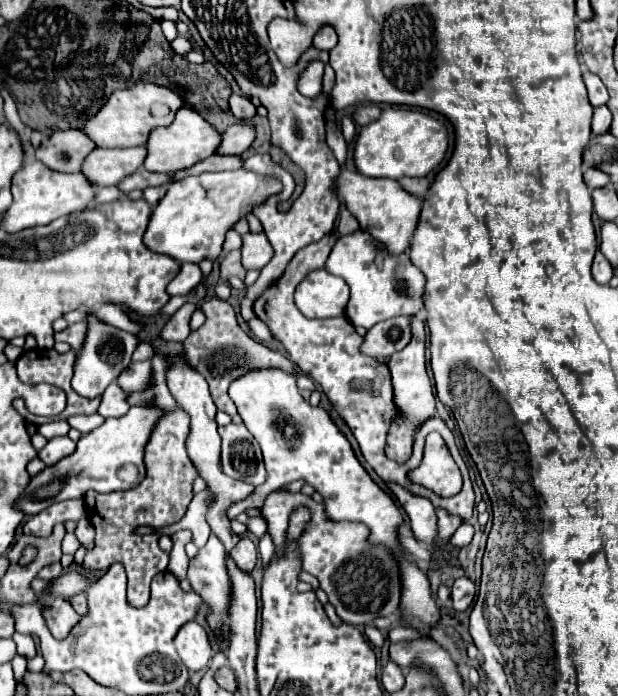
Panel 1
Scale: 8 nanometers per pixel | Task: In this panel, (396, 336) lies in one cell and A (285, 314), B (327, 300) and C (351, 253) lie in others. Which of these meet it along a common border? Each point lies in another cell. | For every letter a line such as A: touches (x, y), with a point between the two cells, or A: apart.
A: touches (369, 355)
B: apart
C: touches (387, 319)

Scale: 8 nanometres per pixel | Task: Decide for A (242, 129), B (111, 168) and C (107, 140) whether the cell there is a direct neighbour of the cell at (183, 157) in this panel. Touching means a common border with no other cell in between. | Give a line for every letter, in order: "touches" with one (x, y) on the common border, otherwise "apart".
A: touches (219, 143)
B: touches (144, 157)
C: touches (165, 125)

